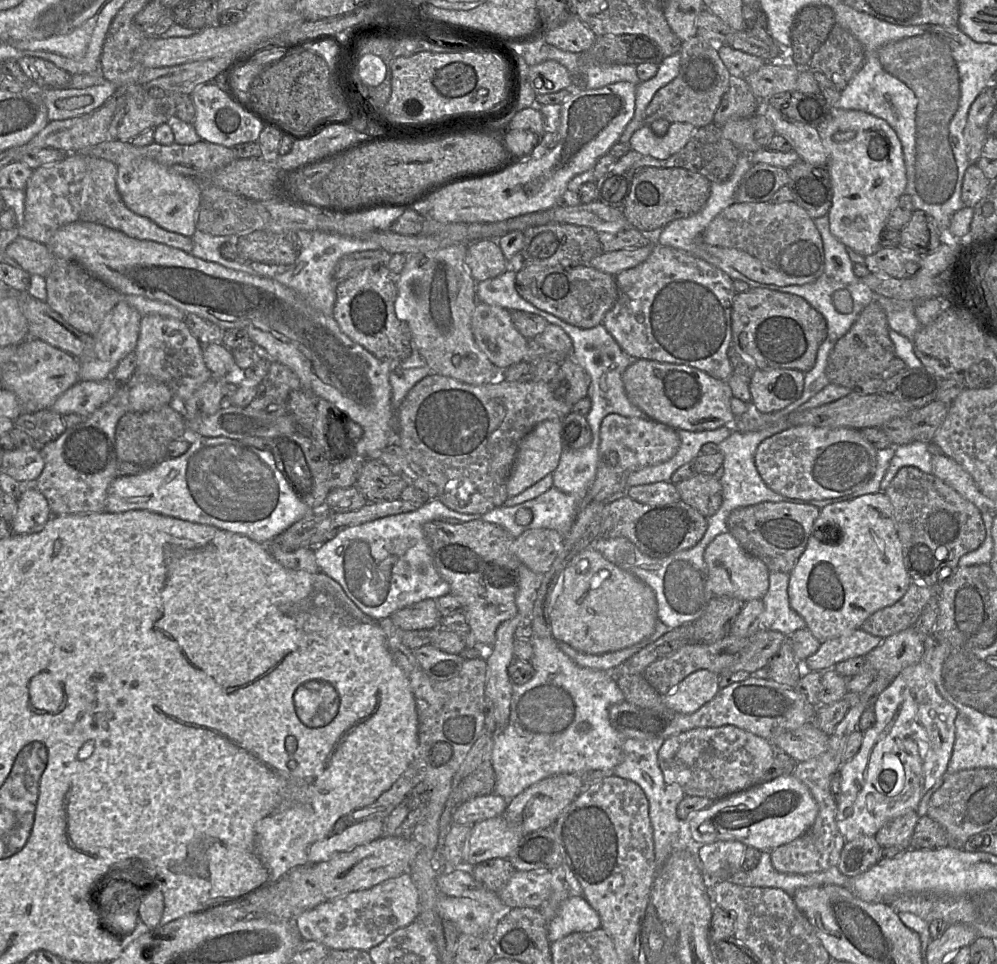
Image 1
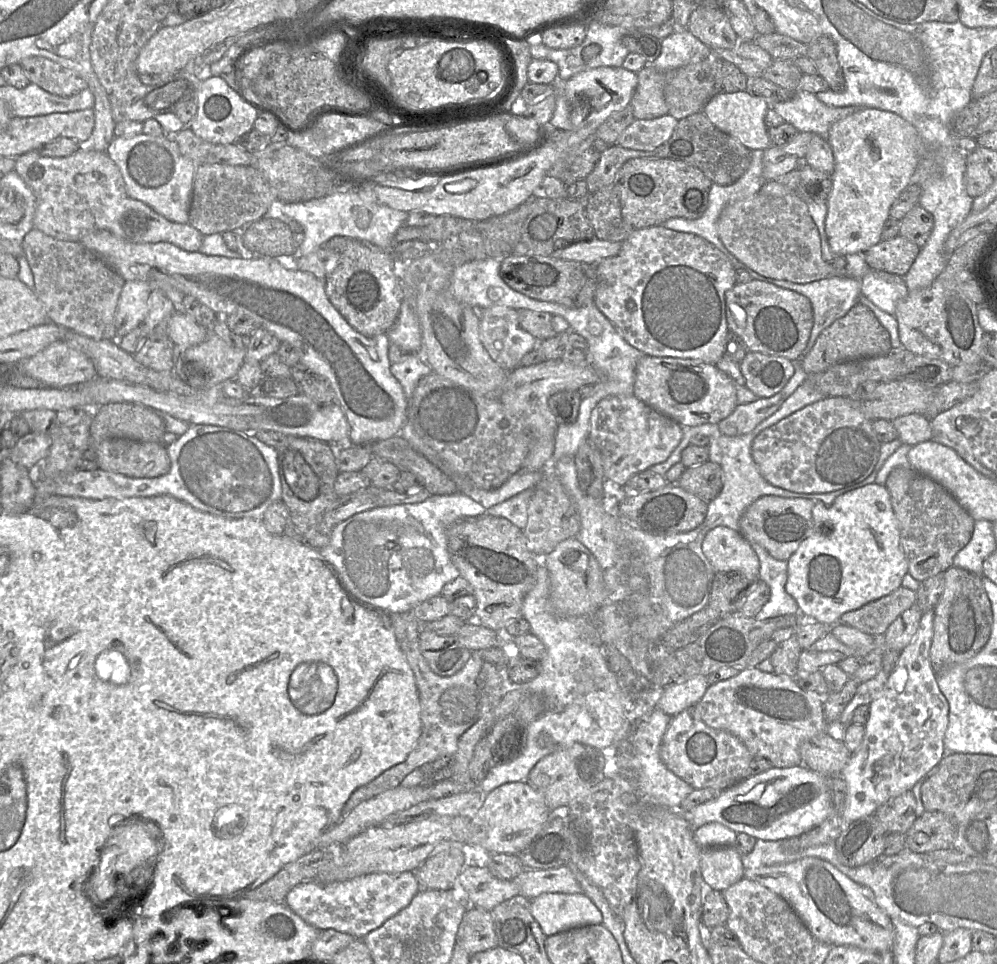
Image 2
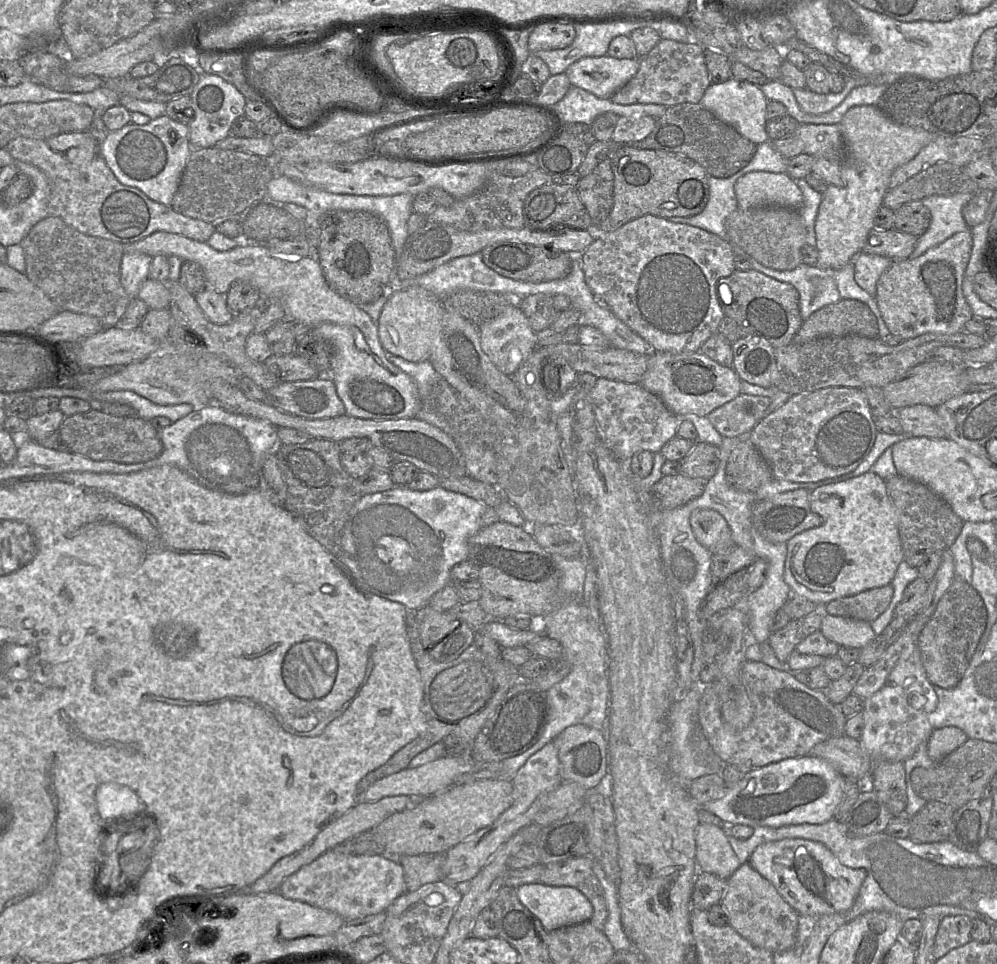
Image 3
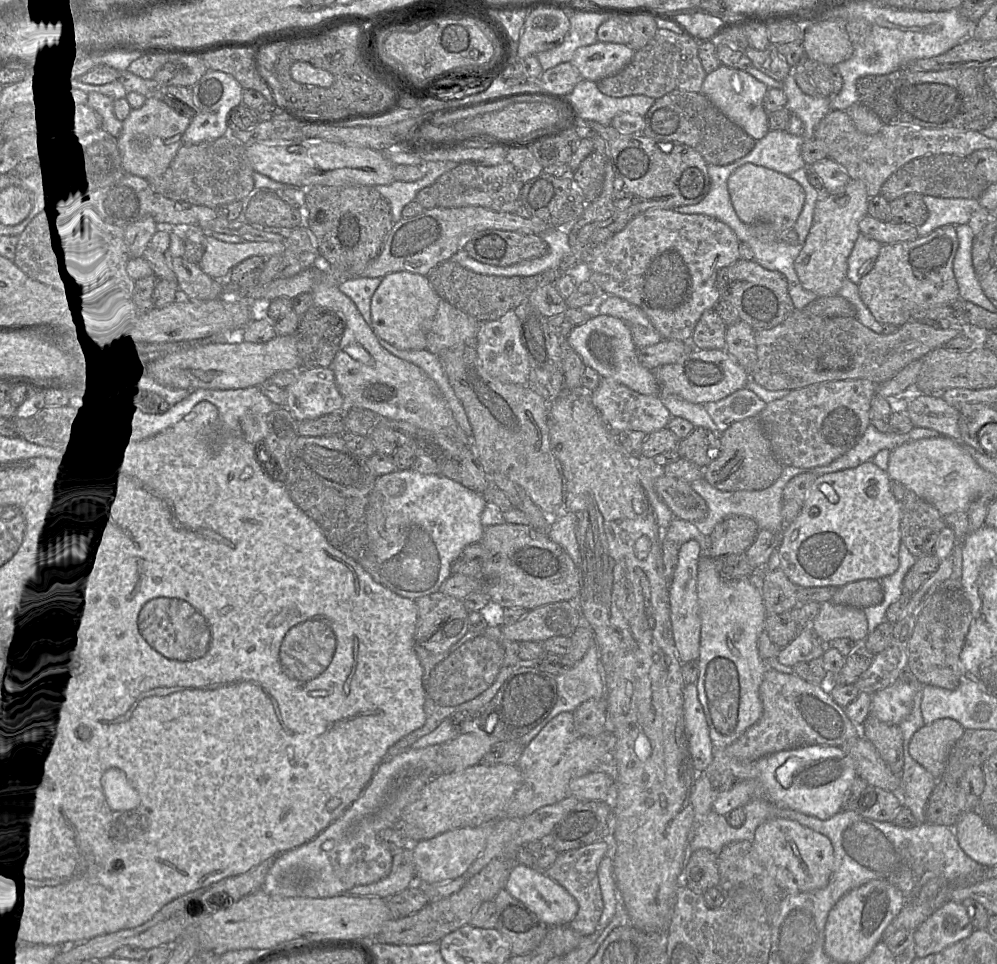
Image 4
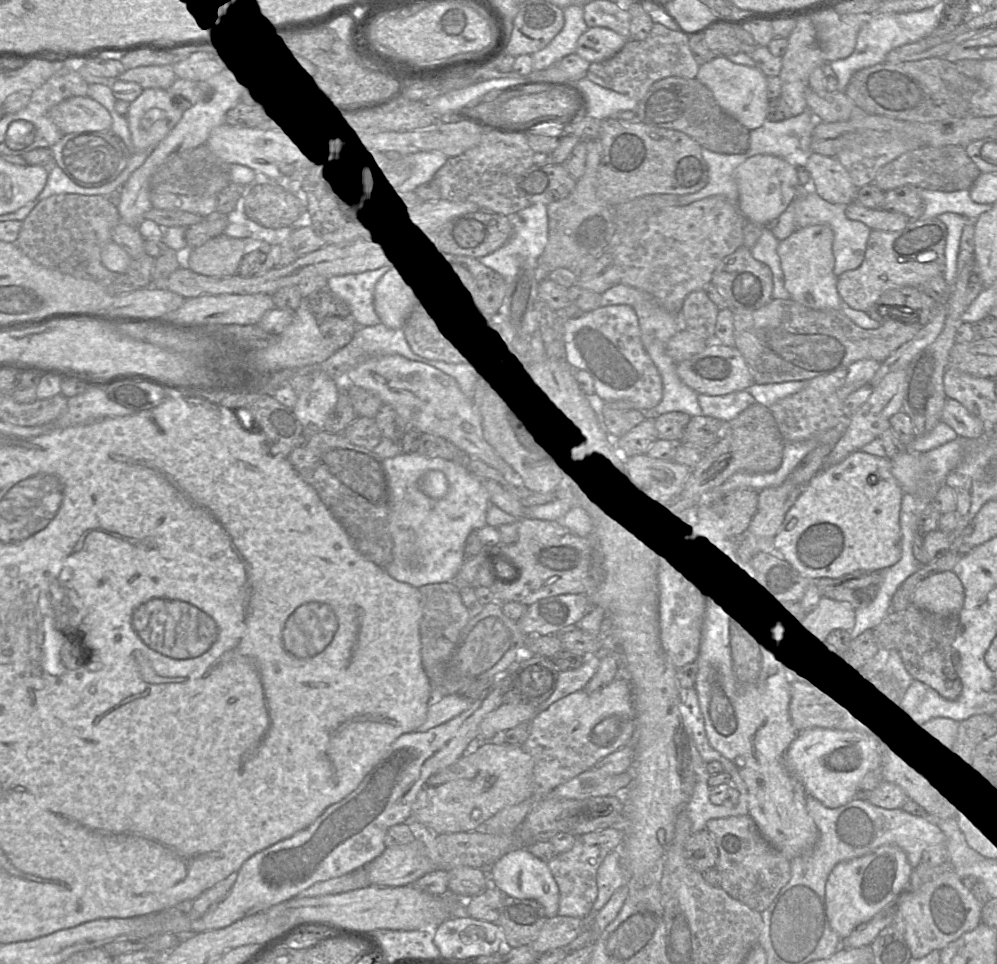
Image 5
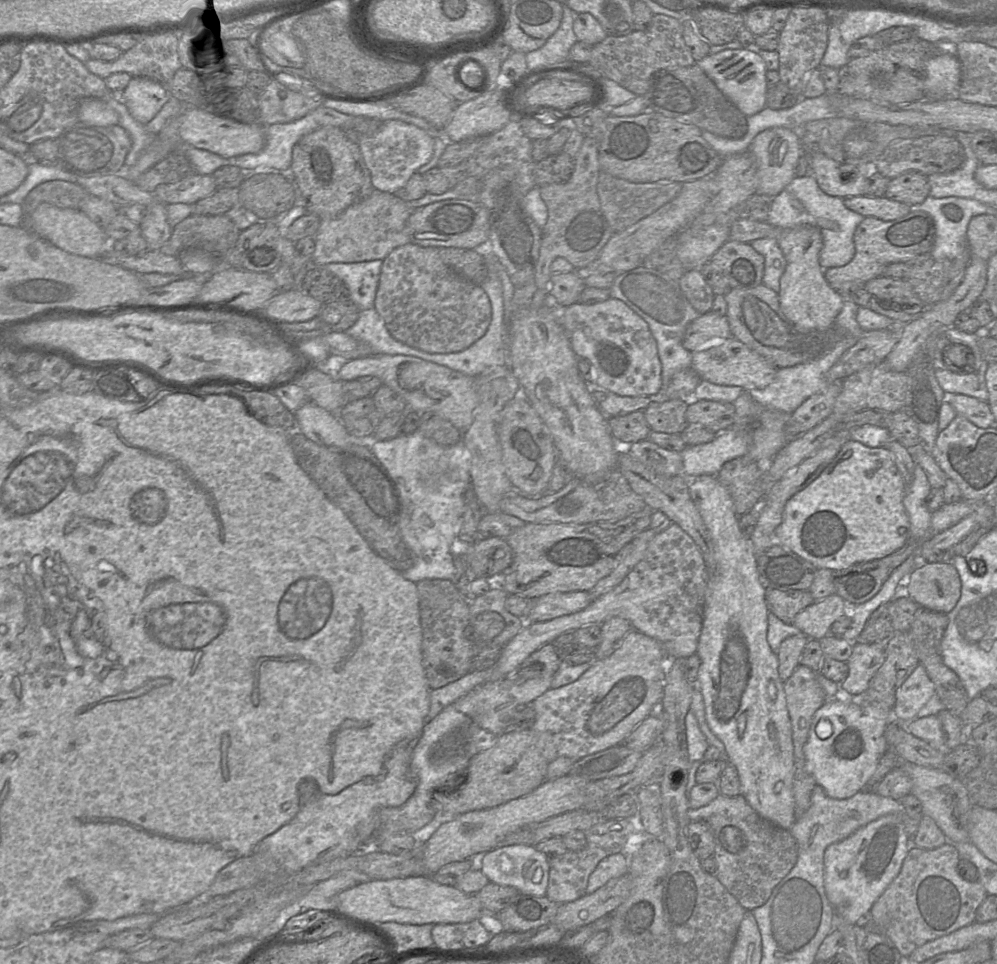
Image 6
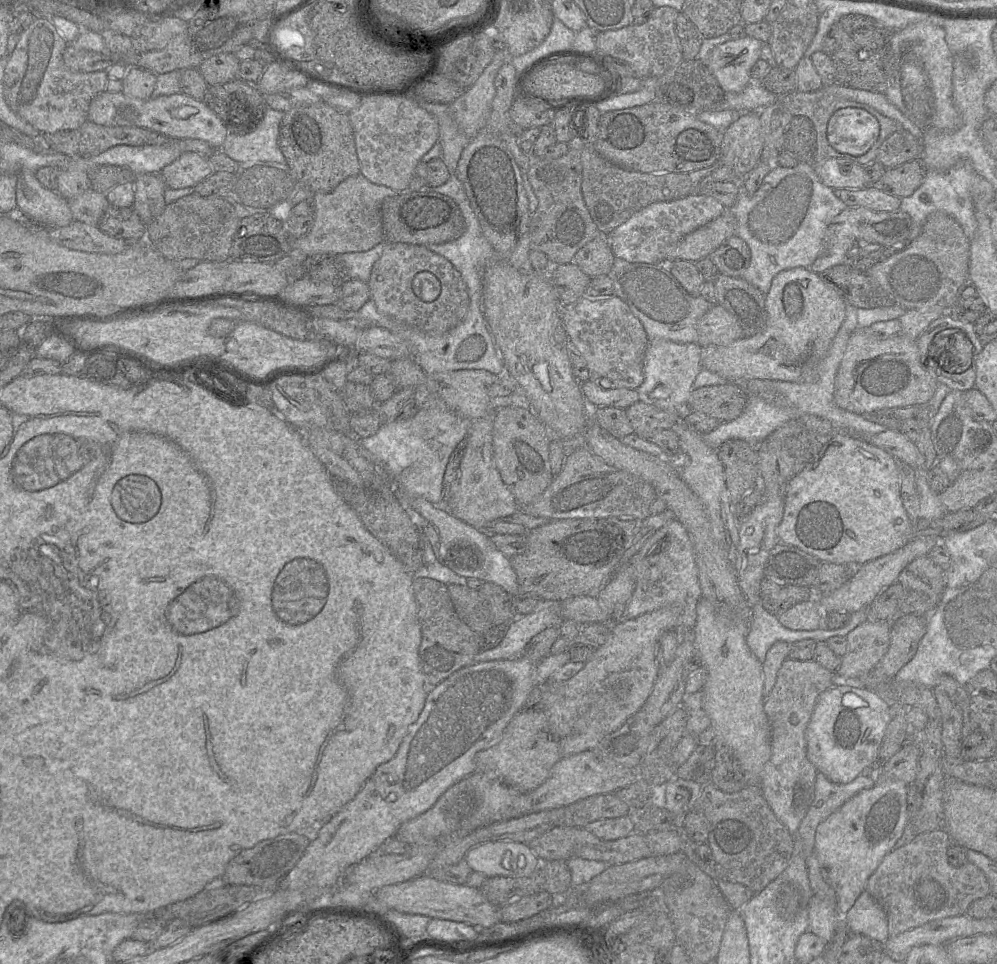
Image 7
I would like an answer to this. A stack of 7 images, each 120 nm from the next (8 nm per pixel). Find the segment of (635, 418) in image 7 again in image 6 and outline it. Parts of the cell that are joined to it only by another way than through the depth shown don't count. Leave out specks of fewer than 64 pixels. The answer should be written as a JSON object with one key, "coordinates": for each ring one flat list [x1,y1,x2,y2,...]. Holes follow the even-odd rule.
{"coordinates":[[682,399,652,401,643,413,652,432,680,434,687,425,687,408,687,402]]}

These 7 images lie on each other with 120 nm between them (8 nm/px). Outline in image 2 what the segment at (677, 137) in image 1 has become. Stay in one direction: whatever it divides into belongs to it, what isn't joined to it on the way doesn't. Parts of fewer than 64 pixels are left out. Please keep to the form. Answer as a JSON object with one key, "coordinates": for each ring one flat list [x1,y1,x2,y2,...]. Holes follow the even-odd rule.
{"coordinates":[[670,114,654,119,635,118,621,133,617,144,640,151,654,150,671,137,677,123]]}

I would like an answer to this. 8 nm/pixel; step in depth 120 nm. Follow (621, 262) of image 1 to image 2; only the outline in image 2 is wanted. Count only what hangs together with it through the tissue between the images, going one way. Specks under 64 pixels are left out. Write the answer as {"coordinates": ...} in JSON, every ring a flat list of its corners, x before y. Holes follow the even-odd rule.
{"coordinates":[[593,237,590,240,572,243,556,249,550,256,595,265,605,258,617,255,620,249,621,242,609,242]]}

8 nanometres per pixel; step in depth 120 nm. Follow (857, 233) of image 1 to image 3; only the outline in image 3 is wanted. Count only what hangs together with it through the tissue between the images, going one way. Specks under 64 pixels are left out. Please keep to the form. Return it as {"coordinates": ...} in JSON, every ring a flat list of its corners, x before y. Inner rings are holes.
{"coordinates":[[862,105,850,108,839,123,846,145,846,158,841,162,838,185,828,184,822,194,815,235,818,251,817,267,837,271,862,251,875,217,883,205,895,169,912,160,938,135,923,129,898,125,876,106]]}

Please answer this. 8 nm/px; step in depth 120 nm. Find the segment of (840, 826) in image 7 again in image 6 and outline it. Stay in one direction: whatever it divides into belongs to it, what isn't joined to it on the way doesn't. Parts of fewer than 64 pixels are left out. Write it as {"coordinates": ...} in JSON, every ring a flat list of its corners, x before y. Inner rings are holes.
{"coordinates":[[882,816,848,838,829,845,824,852,824,886,829,903,840,919,856,924,869,915,875,901,899,874,909,851,909,837,902,818]]}

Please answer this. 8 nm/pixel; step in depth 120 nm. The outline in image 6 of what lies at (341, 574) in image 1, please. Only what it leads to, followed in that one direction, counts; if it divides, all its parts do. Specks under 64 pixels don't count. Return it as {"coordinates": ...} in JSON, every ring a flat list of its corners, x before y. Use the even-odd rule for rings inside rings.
{"coordinates":[[421,432,407,435,401,433,389,440,379,441,374,438,370,450,384,467,399,496,400,533,414,558,412,566,401,572,401,575,415,583,424,579,451,581,456,573,452,545,460,534,462,518,466,510,466,493,471,488,471,453,464,443,464,434,463,438,456,444,442,446]]}

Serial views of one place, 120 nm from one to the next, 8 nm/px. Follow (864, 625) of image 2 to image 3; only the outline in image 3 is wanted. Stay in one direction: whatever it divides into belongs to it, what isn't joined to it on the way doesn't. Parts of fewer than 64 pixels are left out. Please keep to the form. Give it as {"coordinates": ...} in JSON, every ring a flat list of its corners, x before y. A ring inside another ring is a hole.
{"coordinates":[[891,584,842,597,822,607,826,613,872,623,890,605,894,594]]}

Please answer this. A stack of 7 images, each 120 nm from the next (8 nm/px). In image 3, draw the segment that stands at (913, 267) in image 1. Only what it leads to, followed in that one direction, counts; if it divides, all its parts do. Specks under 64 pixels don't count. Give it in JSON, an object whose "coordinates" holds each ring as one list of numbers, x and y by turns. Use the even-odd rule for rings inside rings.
{"coordinates":[[874,227,862,249,867,254,881,255,892,261,910,258,915,249,917,237,897,229,881,230]]}

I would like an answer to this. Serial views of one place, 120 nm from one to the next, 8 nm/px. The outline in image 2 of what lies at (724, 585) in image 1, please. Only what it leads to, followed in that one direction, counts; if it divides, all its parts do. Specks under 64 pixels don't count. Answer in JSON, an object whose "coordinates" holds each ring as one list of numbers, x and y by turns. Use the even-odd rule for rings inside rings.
{"coordinates":[[726,526,711,529,702,550,715,573,738,573,751,582,759,579,759,558,739,531]]}

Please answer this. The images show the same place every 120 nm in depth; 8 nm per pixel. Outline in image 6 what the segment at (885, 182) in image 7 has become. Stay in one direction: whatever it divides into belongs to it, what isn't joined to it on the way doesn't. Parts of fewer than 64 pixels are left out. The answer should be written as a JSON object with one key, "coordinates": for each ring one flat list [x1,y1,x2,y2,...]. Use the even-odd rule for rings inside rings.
{"coordinates":[[911,171,889,179,884,196,910,207,922,203,929,195,927,177,919,172]]}

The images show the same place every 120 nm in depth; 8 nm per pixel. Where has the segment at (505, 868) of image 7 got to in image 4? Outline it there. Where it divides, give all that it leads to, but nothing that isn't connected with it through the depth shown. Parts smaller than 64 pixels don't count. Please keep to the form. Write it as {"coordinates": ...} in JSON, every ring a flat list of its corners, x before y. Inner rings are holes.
{"coordinates":[[515,863,508,874,504,888,529,907,549,927,569,925,578,912,576,899,545,872,537,871,533,867]]}

